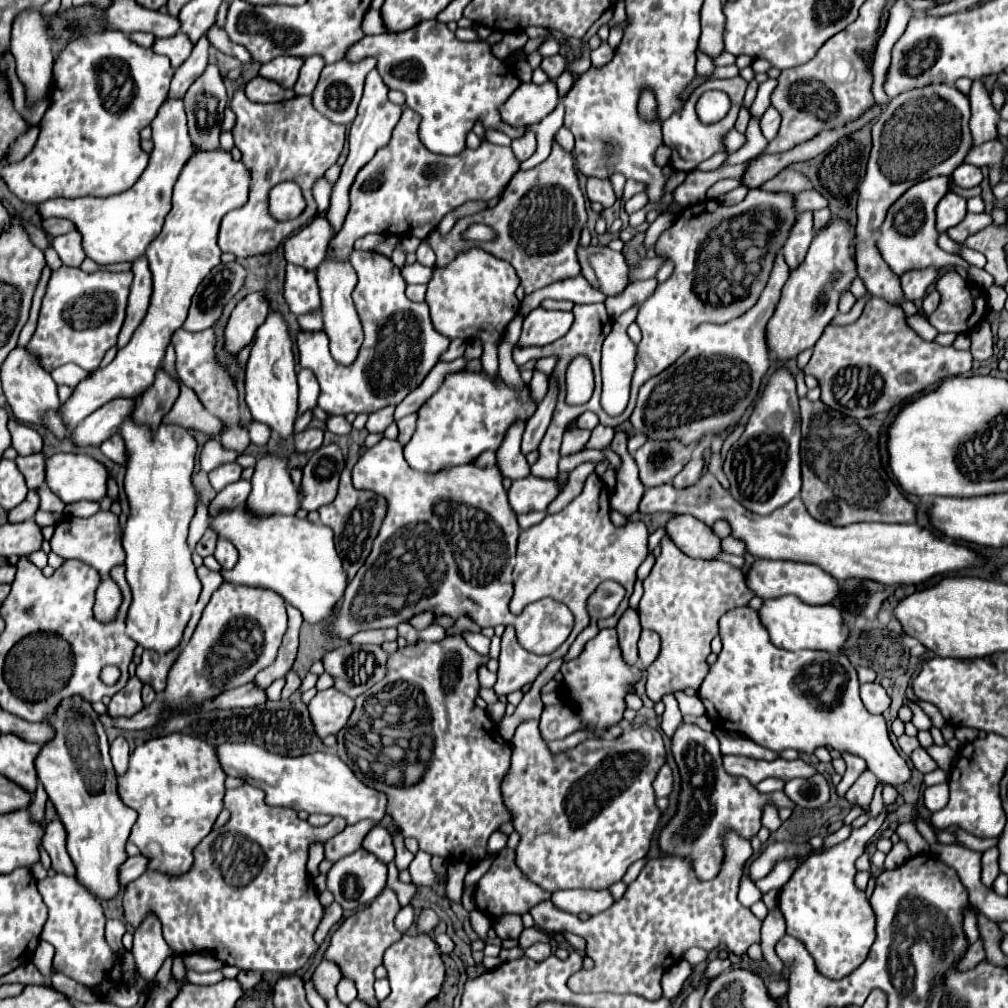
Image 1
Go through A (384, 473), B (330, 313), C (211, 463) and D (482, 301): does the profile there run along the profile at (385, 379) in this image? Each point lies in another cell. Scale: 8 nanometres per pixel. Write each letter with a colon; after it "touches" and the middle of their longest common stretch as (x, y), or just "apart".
A: apart
B: touches (359, 321)
C: apart
D: touches (433, 324)

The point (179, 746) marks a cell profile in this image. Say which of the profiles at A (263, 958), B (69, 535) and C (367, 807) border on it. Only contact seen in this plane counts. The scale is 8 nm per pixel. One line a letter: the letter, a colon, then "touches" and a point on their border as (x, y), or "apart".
A: touches (192, 863)
B: apart
C: touches (219, 762)

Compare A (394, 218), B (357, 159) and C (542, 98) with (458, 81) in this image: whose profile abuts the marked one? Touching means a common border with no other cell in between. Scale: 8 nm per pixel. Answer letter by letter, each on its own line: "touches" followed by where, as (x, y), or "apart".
A: touches (421, 140)
B: touches (382, 78)
C: touches (502, 117)

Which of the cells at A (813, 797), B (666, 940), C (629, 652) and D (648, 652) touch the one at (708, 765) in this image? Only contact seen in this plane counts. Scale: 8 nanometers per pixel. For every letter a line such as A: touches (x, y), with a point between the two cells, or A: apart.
A: touches (790, 797)
B: touches (722, 859)
C: apart
D: apart

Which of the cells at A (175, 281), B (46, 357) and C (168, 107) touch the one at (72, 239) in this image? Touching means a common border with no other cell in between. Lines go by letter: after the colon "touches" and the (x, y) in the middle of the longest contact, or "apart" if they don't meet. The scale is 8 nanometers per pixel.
A: apart
B: touches (71, 266)
C: touches (81, 241)

